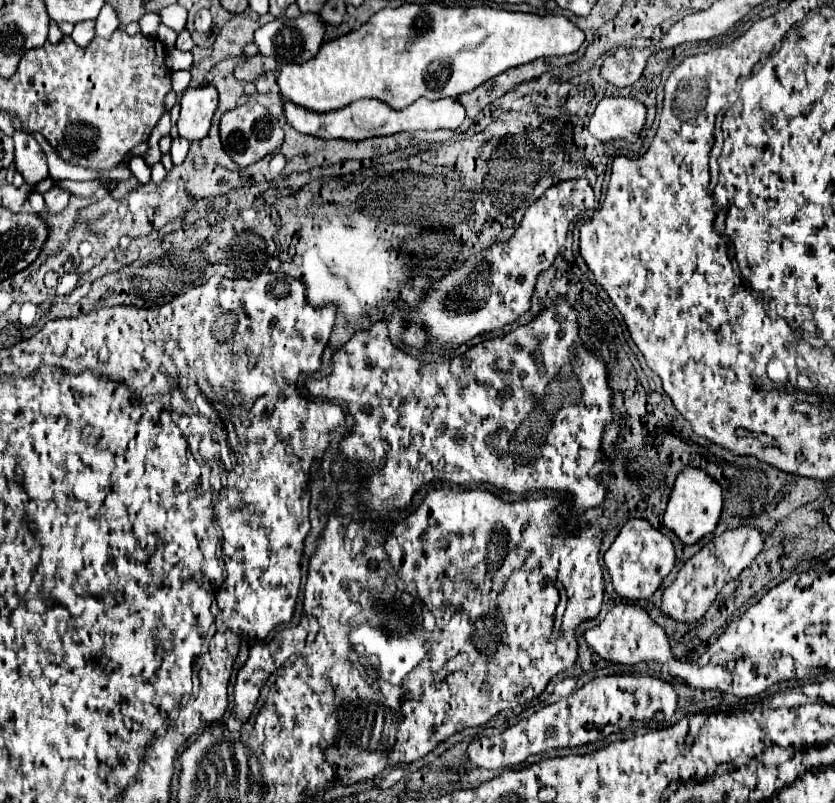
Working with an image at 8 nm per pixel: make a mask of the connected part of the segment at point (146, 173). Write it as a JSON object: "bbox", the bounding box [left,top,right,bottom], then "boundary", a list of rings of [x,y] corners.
{"bbox":[130,157,150,183],"boundary":[[[132,157],[130,161],[130,171],[134,173],[134,177],[140,181],[140,183],[148,183],[150,181],[150,167],[144,163],[142,157]]]}

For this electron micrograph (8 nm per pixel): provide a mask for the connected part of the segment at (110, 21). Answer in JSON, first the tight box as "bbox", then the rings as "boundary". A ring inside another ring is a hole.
{"bbox":[96,5,122,39],"boundary":[[[104,5],[104,9],[100,11],[100,17],[96,19],[96,37],[110,39],[112,33],[120,27],[122,27],[122,23],[120,23],[116,9],[112,5]]]}

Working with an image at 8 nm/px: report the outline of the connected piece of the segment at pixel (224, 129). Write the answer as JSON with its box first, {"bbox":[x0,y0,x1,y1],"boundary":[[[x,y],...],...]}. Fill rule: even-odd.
{"bbox":[220,103,284,167],"boundary":[[[244,103],[244,105],[236,105],[234,109],[222,115],[220,139],[222,139],[224,151],[228,153],[228,157],[240,167],[246,167],[246,165],[252,165],[264,159],[268,153],[278,151],[284,141],[284,131],[280,127],[280,121],[272,117],[260,103]]]}

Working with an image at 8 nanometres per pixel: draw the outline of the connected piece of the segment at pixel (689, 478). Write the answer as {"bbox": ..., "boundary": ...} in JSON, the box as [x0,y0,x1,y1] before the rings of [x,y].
{"bbox":[664,467,722,545],"boundary":[[[688,467],[680,473],[680,477],[674,483],[674,489],[670,493],[670,501],[668,501],[668,507],[664,513],[664,525],[672,533],[676,533],[676,537],[684,545],[694,545],[704,535],[708,535],[716,529],[718,519],[720,519],[720,511],[722,511],[722,489],[720,489],[720,485],[716,485],[702,469]]]}

